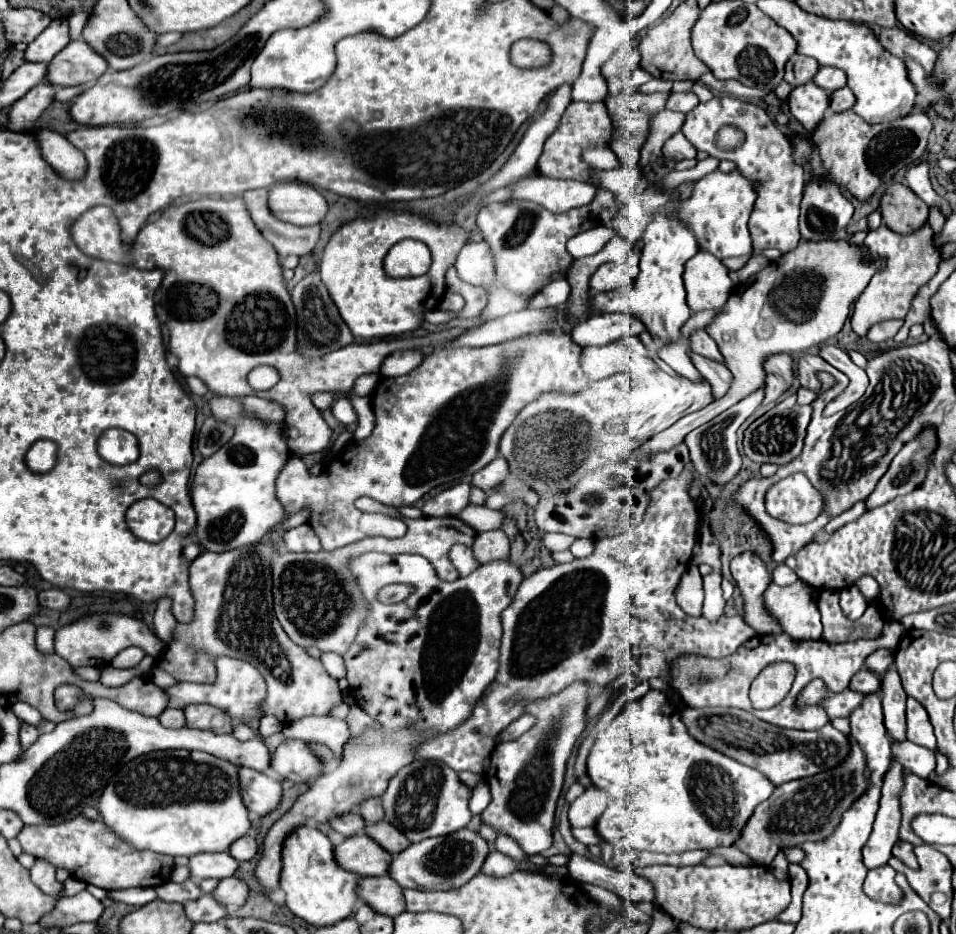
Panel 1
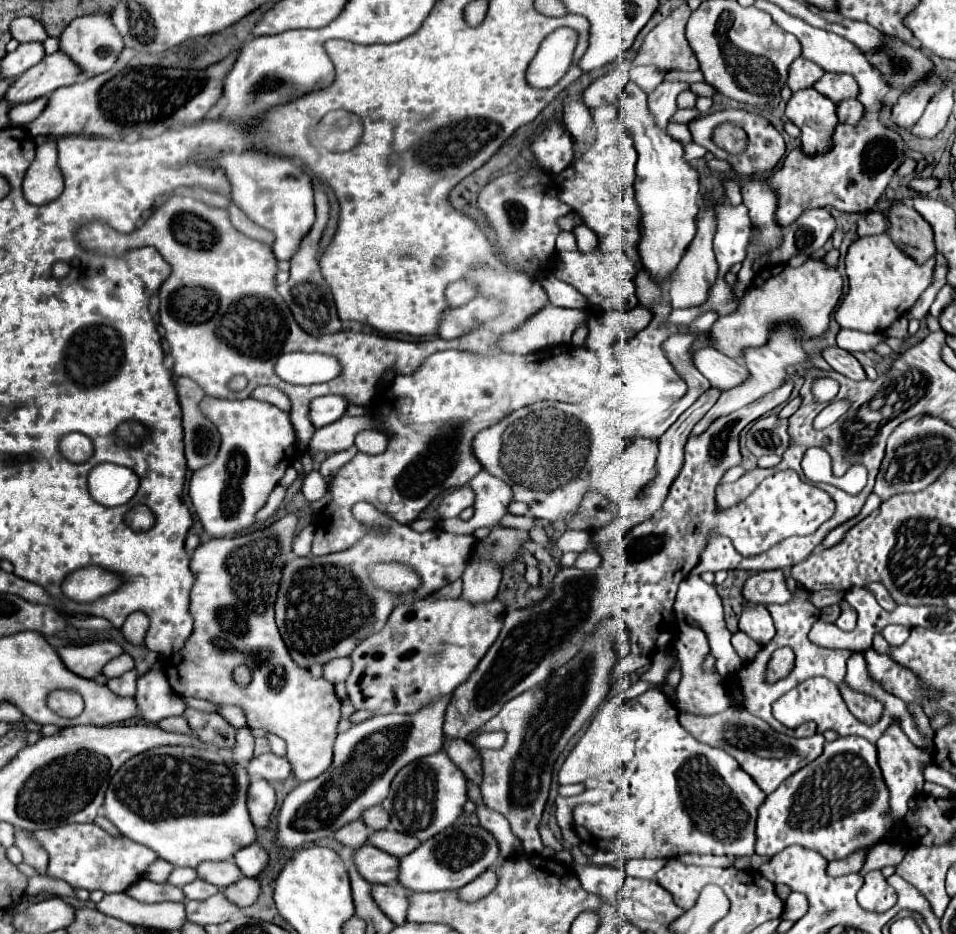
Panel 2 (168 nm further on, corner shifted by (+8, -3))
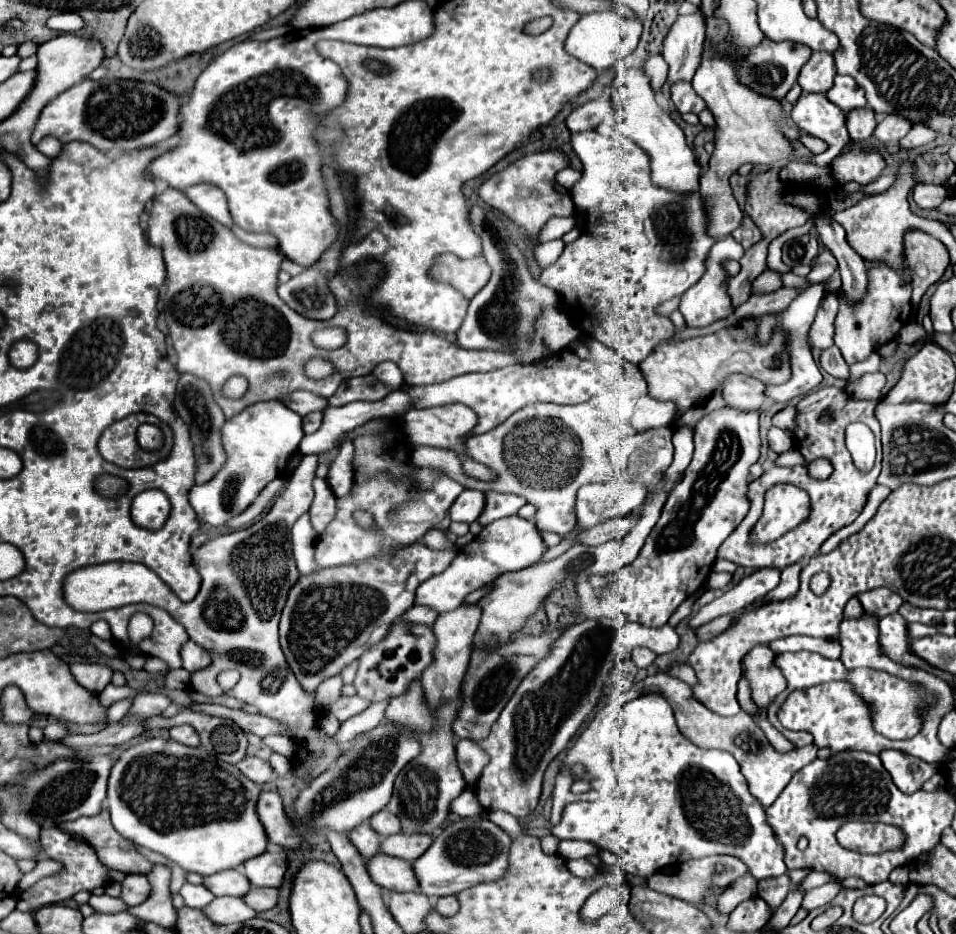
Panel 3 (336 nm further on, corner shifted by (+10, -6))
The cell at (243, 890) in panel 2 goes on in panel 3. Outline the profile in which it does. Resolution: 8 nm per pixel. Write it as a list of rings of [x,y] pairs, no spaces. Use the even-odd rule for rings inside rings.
[[[253,887],[247,895],[245,895],[245,903],[257,911],[269,911],[277,905],[277,897],[279,897],[279,889],[259,889]]]

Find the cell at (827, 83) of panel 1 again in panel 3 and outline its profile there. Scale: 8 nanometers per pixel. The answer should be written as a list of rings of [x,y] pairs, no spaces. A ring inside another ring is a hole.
[[[837,75],[835,85],[831,87],[831,91],[827,91],[827,97],[837,107],[841,107],[845,113],[849,113],[851,109],[865,107],[865,103],[867,103],[865,91],[849,75]]]

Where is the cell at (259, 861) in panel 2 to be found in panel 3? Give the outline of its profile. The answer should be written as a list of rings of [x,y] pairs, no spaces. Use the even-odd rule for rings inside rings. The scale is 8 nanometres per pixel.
[[[265,851],[263,855],[245,861],[241,871],[255,887],[281,887],[287,871],[285,851]]]

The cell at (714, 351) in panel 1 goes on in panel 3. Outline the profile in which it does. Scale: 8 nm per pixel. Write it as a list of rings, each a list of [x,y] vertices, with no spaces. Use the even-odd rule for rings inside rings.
[[[733,375],[723,385],[723,397],[729,401],[729,405],[741,409],[741,411],[765,411],[769,405],[765,397],[765,385],[753,377],[745,375]]]

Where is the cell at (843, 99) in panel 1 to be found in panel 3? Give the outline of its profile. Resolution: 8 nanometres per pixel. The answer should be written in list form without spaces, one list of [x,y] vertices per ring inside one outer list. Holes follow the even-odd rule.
[[[871,107],[853,109],[847,113],[847,129],[853,141],[865,141],[873,135],[877,127],[877,117]]]

